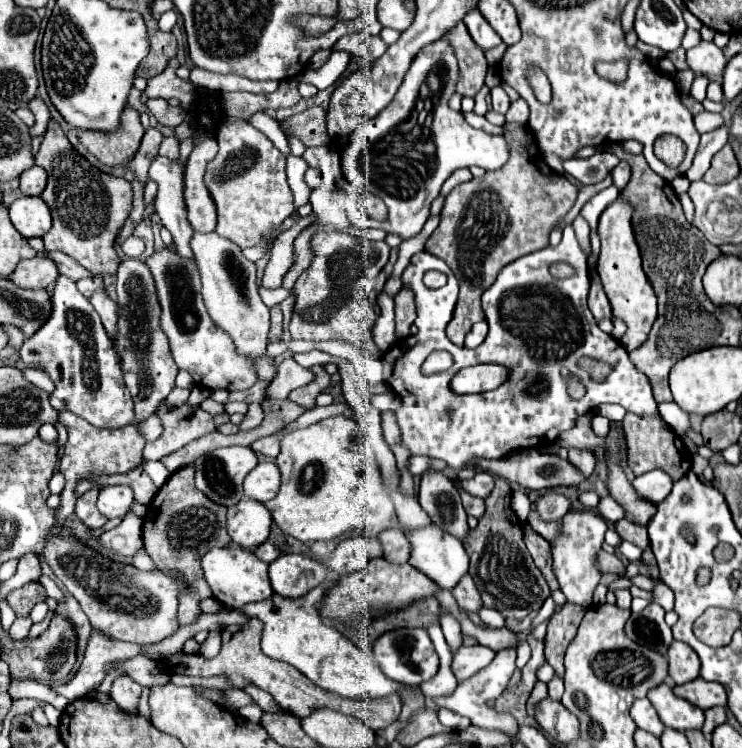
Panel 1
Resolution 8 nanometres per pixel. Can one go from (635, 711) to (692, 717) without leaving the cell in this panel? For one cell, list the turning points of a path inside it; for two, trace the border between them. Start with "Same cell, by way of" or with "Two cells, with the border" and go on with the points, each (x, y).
Two cells, with the border (647, 697), (656, 709), (664, 726), (667, 727)

